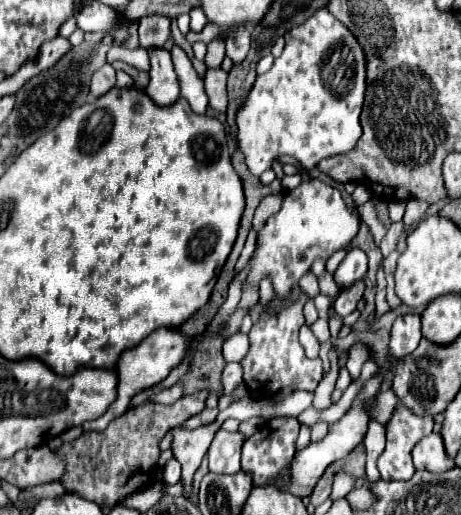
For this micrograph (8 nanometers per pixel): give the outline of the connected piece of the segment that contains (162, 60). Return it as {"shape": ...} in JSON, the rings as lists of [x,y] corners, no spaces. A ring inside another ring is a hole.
{"shape":[[[151,47],[147,53],[151,59],[151,81],[145,87],[145,93],[153,99],[153,103],[165,107],[173,103],[173,99],[179,99],[179,83],[171,63],[171,51],[165,47]]]}

